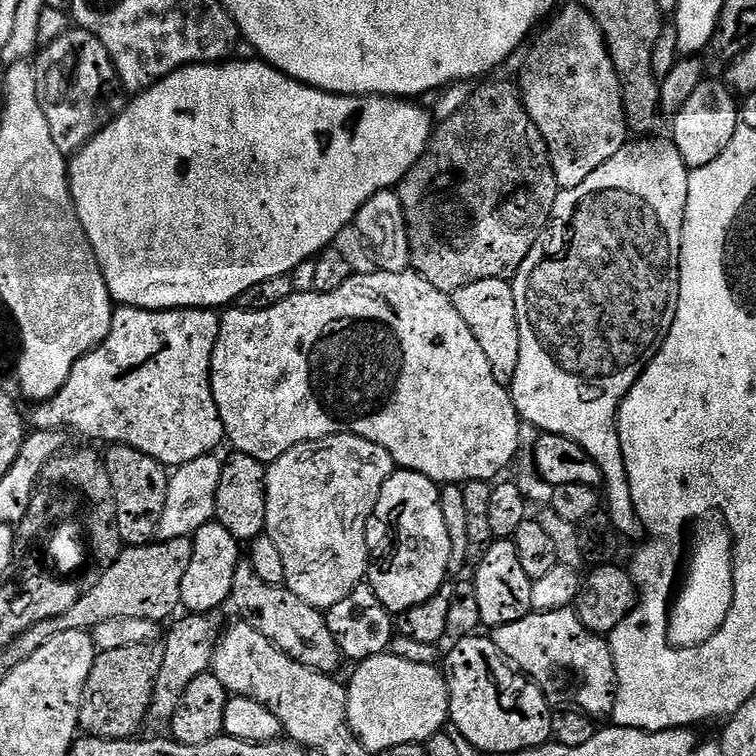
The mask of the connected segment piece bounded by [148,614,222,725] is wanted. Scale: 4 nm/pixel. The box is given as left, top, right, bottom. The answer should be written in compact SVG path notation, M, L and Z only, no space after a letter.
M184 614L175 621L176 625L172 629L167 629L166 635L162 640L164 653L162 654L162 666L156 675L156 686L152 695L152 705L148 711L149 717L158 723L167 725L174 718L174 710L178 710L178 702L182 698L182 694L186 690L186 686L190 686L190 682L194 682L194 678L198 678L212 667L212 654L216 651L217 643L222 635L222 627L212 614Z

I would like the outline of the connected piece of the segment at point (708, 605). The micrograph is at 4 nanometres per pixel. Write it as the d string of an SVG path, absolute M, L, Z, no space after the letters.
M723 523L699 525L700 533L696 541L691 541L690 555L686 560L686 571L682 576L682 583L675 593L672 602L672 615L668 617L668 641L676 648L697 648L708 640L714 640L718 630L726 622L732 609L734 598L734 578L732 577L732 534Z

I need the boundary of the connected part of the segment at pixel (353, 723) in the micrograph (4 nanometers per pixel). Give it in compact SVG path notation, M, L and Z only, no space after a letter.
M391 654L361 660L355 665L352 681L347 681L348 721L353 734L370 754L382 754L394 746L424 744L432 735L441 731L450 720L448 715L448 684L437 665L408 662L405 657Z

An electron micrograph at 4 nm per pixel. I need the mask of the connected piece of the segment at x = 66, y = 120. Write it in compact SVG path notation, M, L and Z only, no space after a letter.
M73 27L66 34L62 34L62 38L43 45L39 51L40 57L34 60L38 102L42 106L42 114L46 114L50 134L54 134L54 143L57 144L58 150L62 150L64 157L68 158L86 147L111 120L122 114L126 103L124 83L120 81L106 46L102 46L102 42L94 38L94 34L82 28Z

